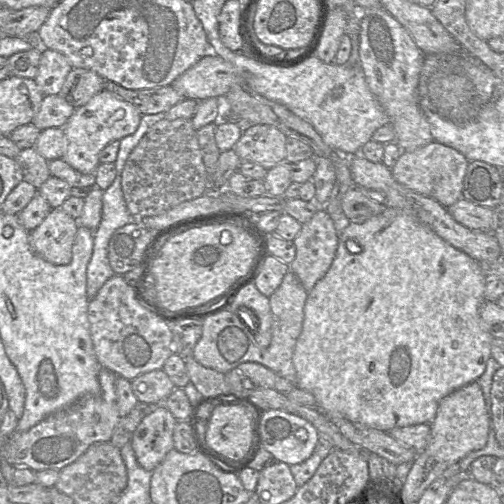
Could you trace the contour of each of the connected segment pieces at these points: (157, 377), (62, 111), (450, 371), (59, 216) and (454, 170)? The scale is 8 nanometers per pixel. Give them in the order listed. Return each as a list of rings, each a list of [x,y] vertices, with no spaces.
[[[163,369],[139,375],[131,380],[131,388],[138,402],[163,404],[175,386]]]
[[[60,94],[44,96],[31,123],[40,131],[50,127],[63,127],[75,108]]]
[[[386,207],[378,215],[363,223],[350,223],[339,233],[337,250],[326,274],[308,292],[304,306],[302,331],[297,339],[292,361],[296,370],[296,387],[310,392],[319,408],[328,416],[343,416],[351,422],[389,432],[396,427],[431,423],[440,401],[452,392],[477,381],[484,373],[491,357],[494,337],[484,329],[479,308],[484,299],[487,276],[480,263],[463,251],[453,247],[413,214]]]
[[[60,207],[52,208],[43,221],[29,232],[31,250],[47,262],[56,265],[70,263],[78,220]]]
[[[432,141],[415,150],[402,151],[391,172],[400,184],[449,207],[462,198],[463,180],[468,164],[467,158],[456,149]]]

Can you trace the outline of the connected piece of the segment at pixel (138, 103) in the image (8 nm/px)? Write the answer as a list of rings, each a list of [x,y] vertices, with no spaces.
[[[106,81],[103,90],[108,90],[120,99],[134,105],[141,115],[166,112],[184,99],[172,85],[150,89],[127,89],[111,81]]]

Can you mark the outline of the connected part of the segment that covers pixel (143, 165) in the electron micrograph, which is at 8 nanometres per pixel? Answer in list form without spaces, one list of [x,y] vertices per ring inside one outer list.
[[[164,118],[153,124],[129,154],[121,174],[121,187],[134,219],[161,214],[184,201],[213,191],[192,120]]]

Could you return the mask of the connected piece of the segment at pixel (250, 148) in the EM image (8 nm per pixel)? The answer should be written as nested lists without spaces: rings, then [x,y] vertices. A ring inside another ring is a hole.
[[[257,124],[243,129],[233,149],[241,161],[260,164],[267,170],[285,161],[287,136],[272,125]]]

